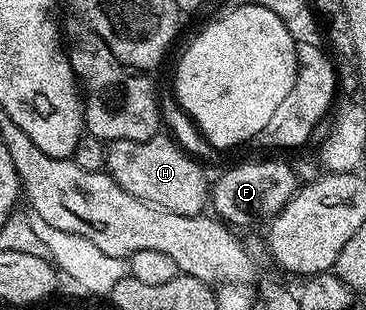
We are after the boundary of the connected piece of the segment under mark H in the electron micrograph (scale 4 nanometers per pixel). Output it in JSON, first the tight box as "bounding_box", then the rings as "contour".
{"bounding_box":[105,135,208,217],"contour":[[[155,135],[147,141],[120,139],[106,145],[105,172],[110,178],[120,183],[128,195],[176,215],[196,217],[207,212],[208,181],[206,185],[206,173],[197,164],[201,165],[177,141],[166,135]]]}

